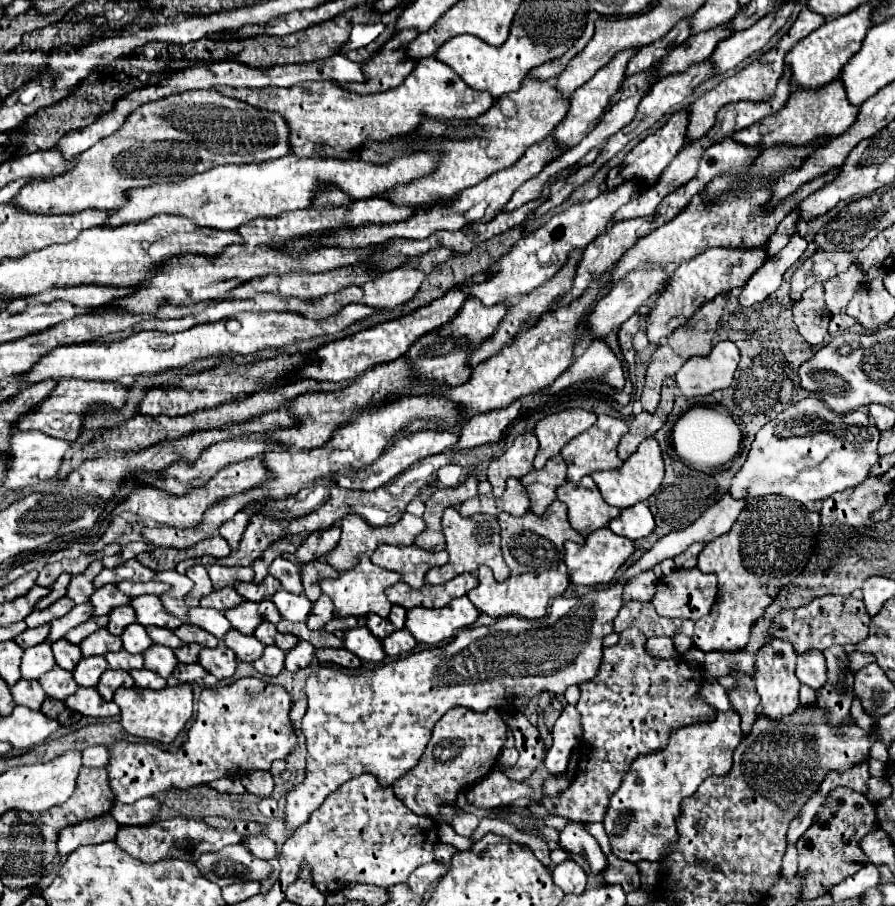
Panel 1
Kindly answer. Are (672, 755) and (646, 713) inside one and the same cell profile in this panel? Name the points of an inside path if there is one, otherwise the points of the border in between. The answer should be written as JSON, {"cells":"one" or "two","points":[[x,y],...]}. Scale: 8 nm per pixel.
{"cells":"two","points":[[623,780],[632,763],[640,755],[658,752],[666,748],[670,735],[675,730],[683,726],[690,726],[694,723],[712,721],[714,719]]}

